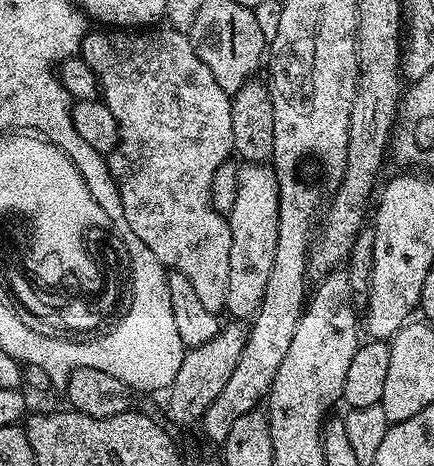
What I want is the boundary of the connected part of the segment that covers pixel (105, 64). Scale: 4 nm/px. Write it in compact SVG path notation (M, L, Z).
M159 26L154 30L99 30L103 32L88 31L87 37L83 40L81 58L94 70L99 77L99 90L104 104L113 110L113 118L119 123L119 144L115 151L110 153L109 163L111 165L111 177L117 182L121 202L125 206L125 219L133 234L157 254L157 258L168 270L183 272L189 282L193 282L193 290L197 290L197 298L205 305L205 310L219 314L225 309L225 290L229 286L229 246L231 245L231 225L224 213L218 212L211 204L211 187L213 186L213 172L217 166L221 166L232 155L233 125L230 114L232 97L221 86L217 86L217 78L209 74L209 66L197 58L197 54L191 45L191 37L186 32L178 32L170 26Z

